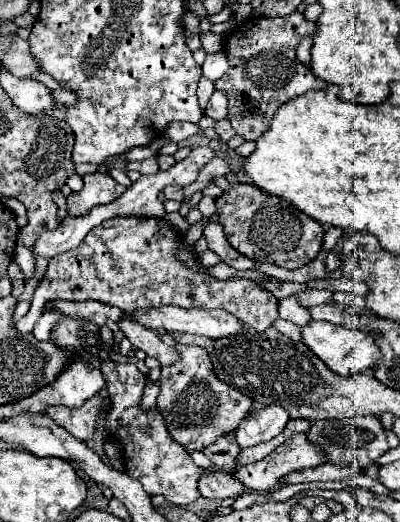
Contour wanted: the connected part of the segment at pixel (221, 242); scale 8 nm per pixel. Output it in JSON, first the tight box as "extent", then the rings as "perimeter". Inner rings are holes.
{"extent":[203,222,257,270],"perimeter":[[[209,222],[209,224],[205,226],[203,234],[205,234],[205,240],[207,240],[207,244],[209,244],[209,250],[213,250],[227,266],[231,266],[231,268],[235,268],[235,270],[251,270],[251,268],[257,266],[255,260],[251,260],[251,258],[235,252],[235,248],[227,242],[227,236],[225,236],[221,224]]]}

